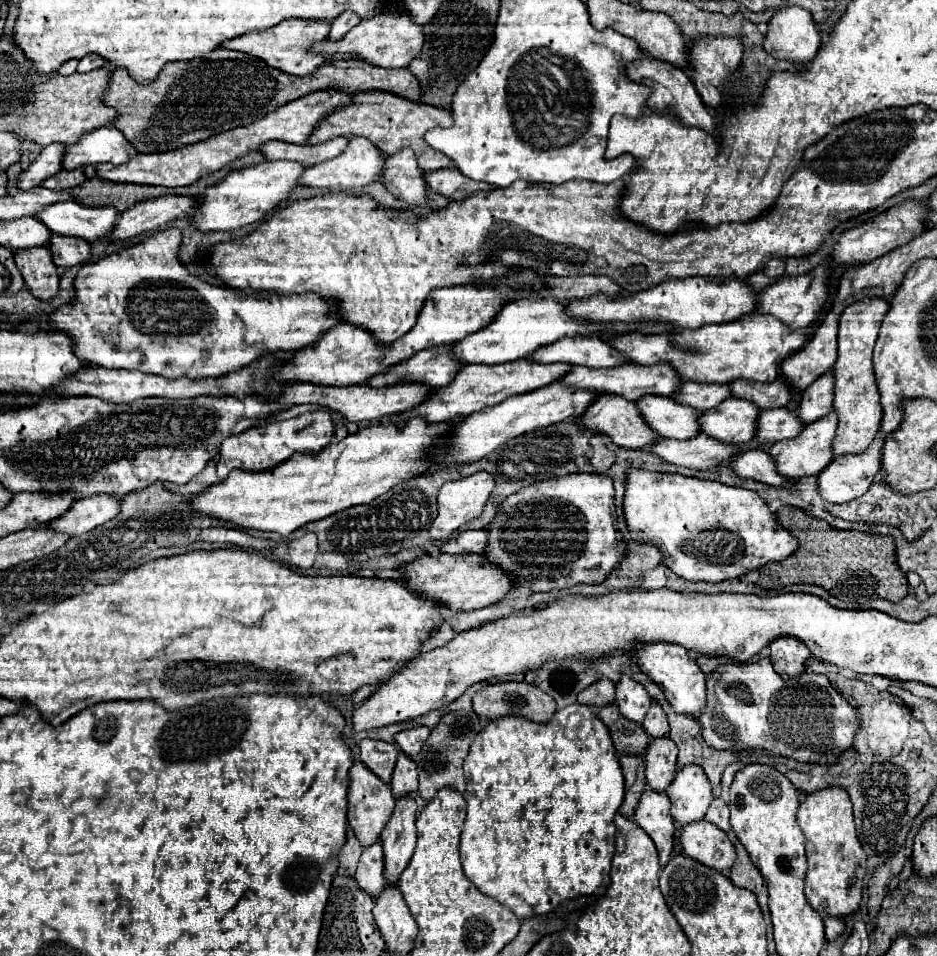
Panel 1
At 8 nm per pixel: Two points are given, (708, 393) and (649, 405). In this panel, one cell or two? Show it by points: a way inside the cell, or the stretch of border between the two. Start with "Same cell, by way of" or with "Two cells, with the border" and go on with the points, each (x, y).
Two cells, with the border (673, 397), (673, 401), (680, 402), (680, 404), (686, 406), (690, 406), (690, 408), (695, 408), (696, 410), (700, 410), (700, 412), (703, 413)

